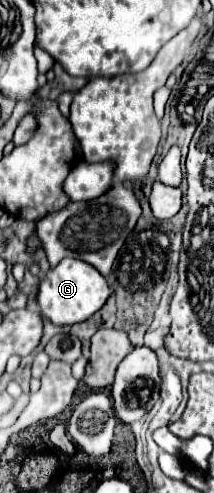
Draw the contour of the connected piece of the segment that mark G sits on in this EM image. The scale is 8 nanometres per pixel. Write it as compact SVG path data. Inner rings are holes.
M67 257L57 267L53 267L39 283L37 303L41 307L41 313L53 325L75 325L95 315L105 305L109 295L111 295L111 289L105 277L95 267L91 267L89 263L83 263L81 259Z

